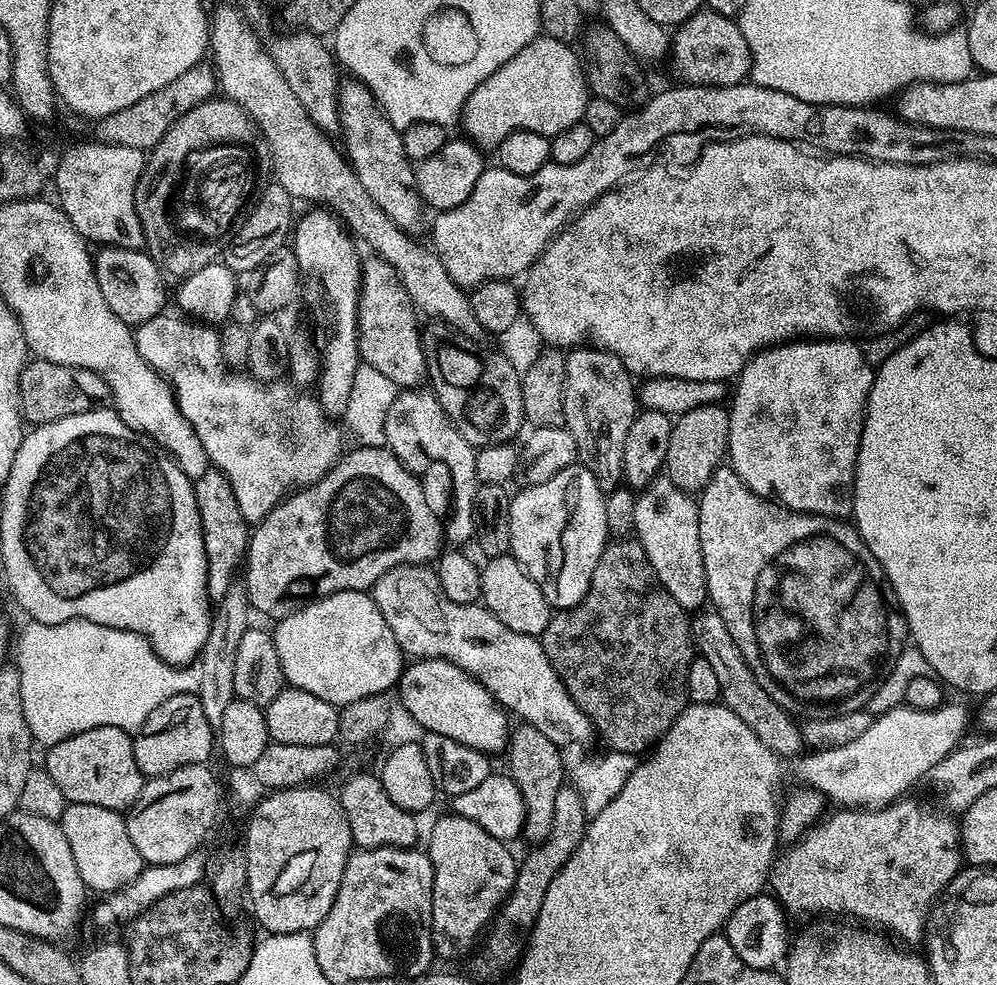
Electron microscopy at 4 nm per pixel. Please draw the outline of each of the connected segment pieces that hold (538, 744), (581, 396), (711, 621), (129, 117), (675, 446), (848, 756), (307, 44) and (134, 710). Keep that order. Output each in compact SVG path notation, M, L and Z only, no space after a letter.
M521 723L520 729L511 733L506 745L508 756L507 775L522 790L522 802L526 802L526 818L524 819L523 839L529 840L529 845L535 846L548 839L552 823L554 822L554 797L558 790L566 784L566 764L561 745L555 744L542 730L533 724Z
M576 346L565 355L565 406L563 427L574 438L576 455L601 488L611 490L621 483L623 477L623 447L630 424L638 413L638 388L628 367L613 352L599 346Z
M700 610L691 617L690 627L699 655L706 662L710 662L714 675L718 677L720 700L723 704L734 710L734 714L738 714L738 718L742 718L742 722L746 722L746 726L750 726L750 730L754 730L754 734L758 734L758 738L762 738L764 745L776 756L799 757L806 748L800 724L792 721L795 719L780 705L779 699L765 685L758 682L750 666L742 658L736 640L730 638L726 622L722 622L722 618L715 610Z
M197 66L186 70L186 74L178 74L174 82L166 82L162 90L146 94L146 98L134 102L134 106L126 106L126 110L118 110L109 116L99 117L95 121L95 139L102 144L121 144L141 150L155 148L156 143L166 134L166 130L170 130L170 126L174 126L174 122L178 122L182 114L194 110L194 106L202 102L213 99L218 88L218 80L211 67L204 67Z
M720 404L695 407L694 410L690 410L686 414L677 417L669 435L664 465L665 475L670 477L671 481L684 492L696 494L703 491L710 478L719 469L719 466L721 465L719 464L720 460L723 461L723 458L727 453L728 428L728 411Z
M945 702L938 708L918 709L901 706L891 708L889 712L877 715L872 725L854 742L846 742L846 746L838 746L830 750L809 751L795 761L796 772L805 785L824 793L829 801L837 800L840 806L855 806L858 808L879 808L901 799L919 780L927 777L928 771L942 762L946 754L960 747L965 739L964 731L968 728L968 712L960 704Z
M290 30L286 36L276 36L267 41L266 47L270 55L276 59L282 78L286 78L286 86L294 90L295 97L302 102L306 114L322 132L336 134L340 132L340 103L338 92L342 83L338 71L338 61L333 49L323 44L319 35L310 31Z
M85 618L63 620L61 624L28 622L15 639L15 654L14 666L20 672L22 710L33 741L43 746L57 744L74 734L82 734L82 730L94 730L98 726L139 730L162 702L183 692L199 693L202 682L199 667L167 664L144 636L95 624Z

